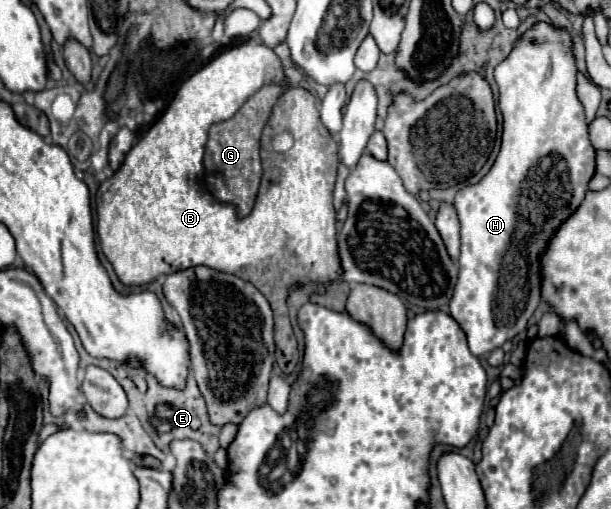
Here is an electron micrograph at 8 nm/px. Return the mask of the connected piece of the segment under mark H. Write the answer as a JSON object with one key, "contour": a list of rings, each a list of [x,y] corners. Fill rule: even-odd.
{"contour":[[[537,23],[527,31],[515,43],[509,59],[495,69],[499,109],[503,113],[501,151],[491,171],[479,183],[459,189],[453,203],[461,221],[461,255],[459,279],[449,309],[477,357],[501,347],[527,327],[541,301],[541,257],[557,229],[577,211],[589,191],[587,185],[595,173],[595,149],[589,141],[583,105],[575,95],[575,75],[569,35],[547,23]]]}

